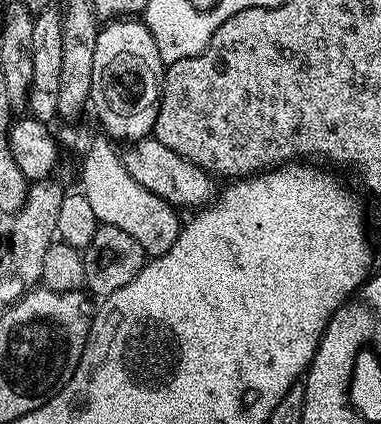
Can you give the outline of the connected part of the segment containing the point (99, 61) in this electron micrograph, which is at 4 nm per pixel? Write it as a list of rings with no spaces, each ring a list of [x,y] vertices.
[[[116,18],[113,24],[99,29],[94,42],[94,78],[90,97],[91,111],[96,111],[100,124],[113,141],[135,142],[153,135],[160,98],[162,95],[162,77],[166,72],[164,60],[158,54],[158,46],[154,46],[154,34],[140,18]]]

